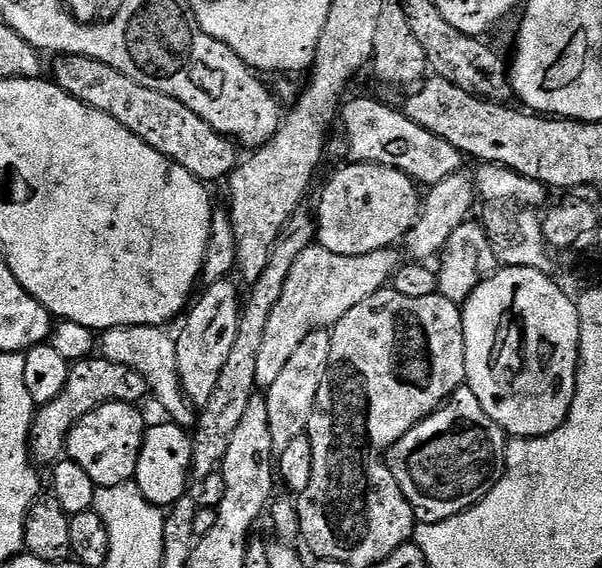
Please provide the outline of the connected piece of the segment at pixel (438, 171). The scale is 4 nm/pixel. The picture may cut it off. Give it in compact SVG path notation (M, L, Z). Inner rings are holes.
M350 99L339 110L338 123L344 126L344 151L351 162L393 167L420 185L441 183L446 177L457 174L466 163L465 156L454 149L450 141L442 141L442 137L430 133L430 129L422 129L422 125L410 121L403 110L396 108L395 111L376 99Z

